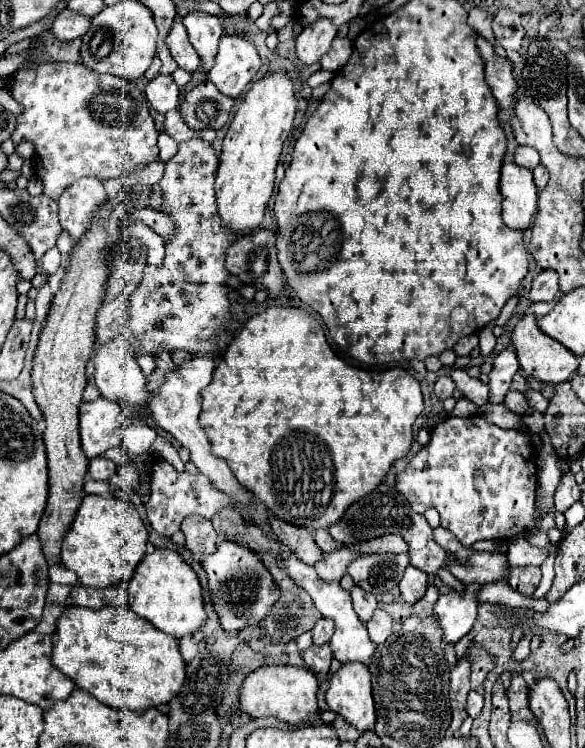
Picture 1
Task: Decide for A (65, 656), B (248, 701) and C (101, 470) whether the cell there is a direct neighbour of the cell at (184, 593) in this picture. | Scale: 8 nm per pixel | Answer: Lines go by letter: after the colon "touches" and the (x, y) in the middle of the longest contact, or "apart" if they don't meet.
A: touches (150, 622)
B: apart
C: apart

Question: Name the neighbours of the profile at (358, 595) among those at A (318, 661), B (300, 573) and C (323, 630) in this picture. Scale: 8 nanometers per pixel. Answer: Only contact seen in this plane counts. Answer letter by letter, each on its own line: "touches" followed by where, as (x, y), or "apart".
A: apart
B: touches (355, 610)
C: apart

